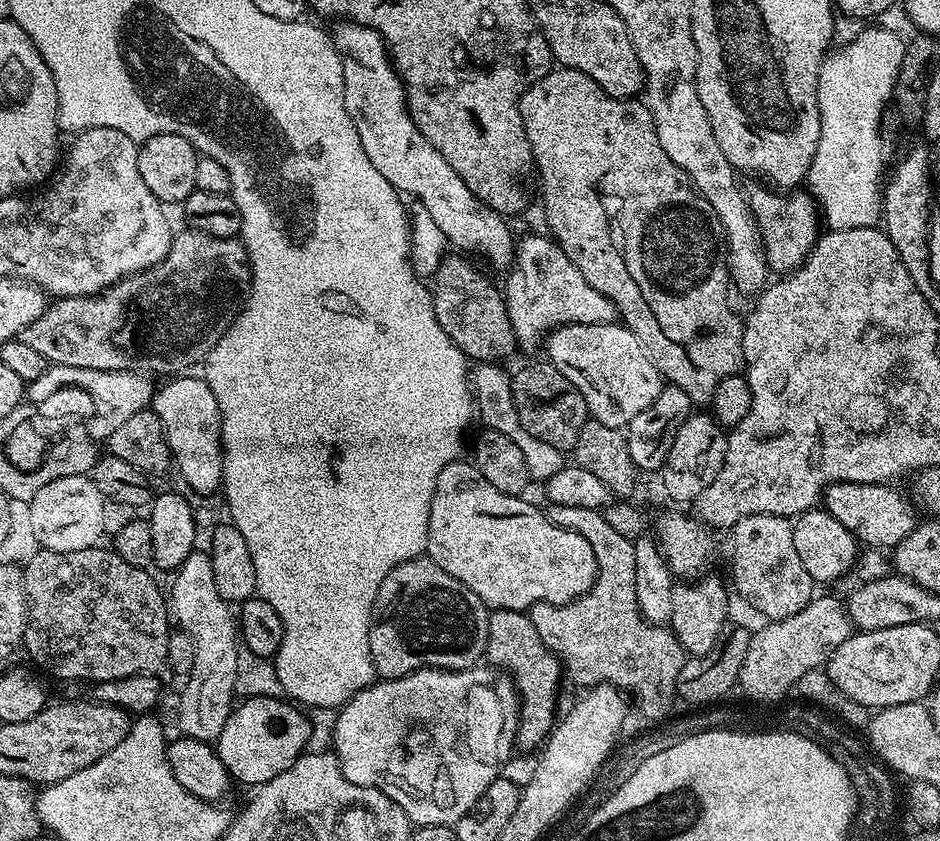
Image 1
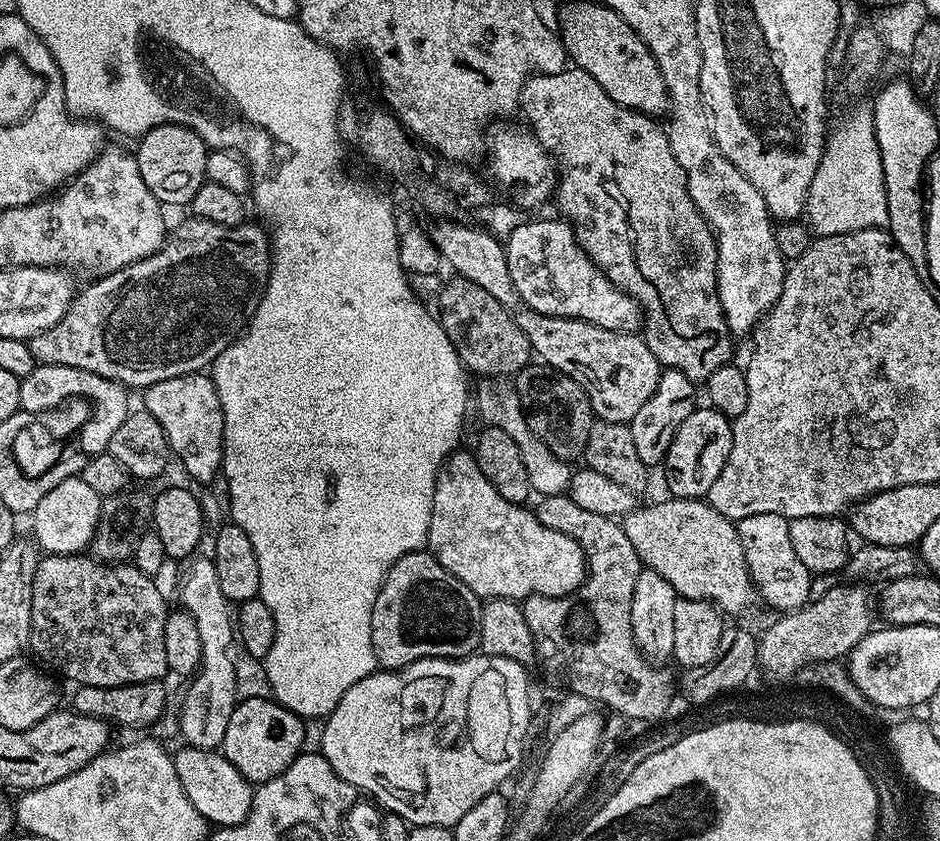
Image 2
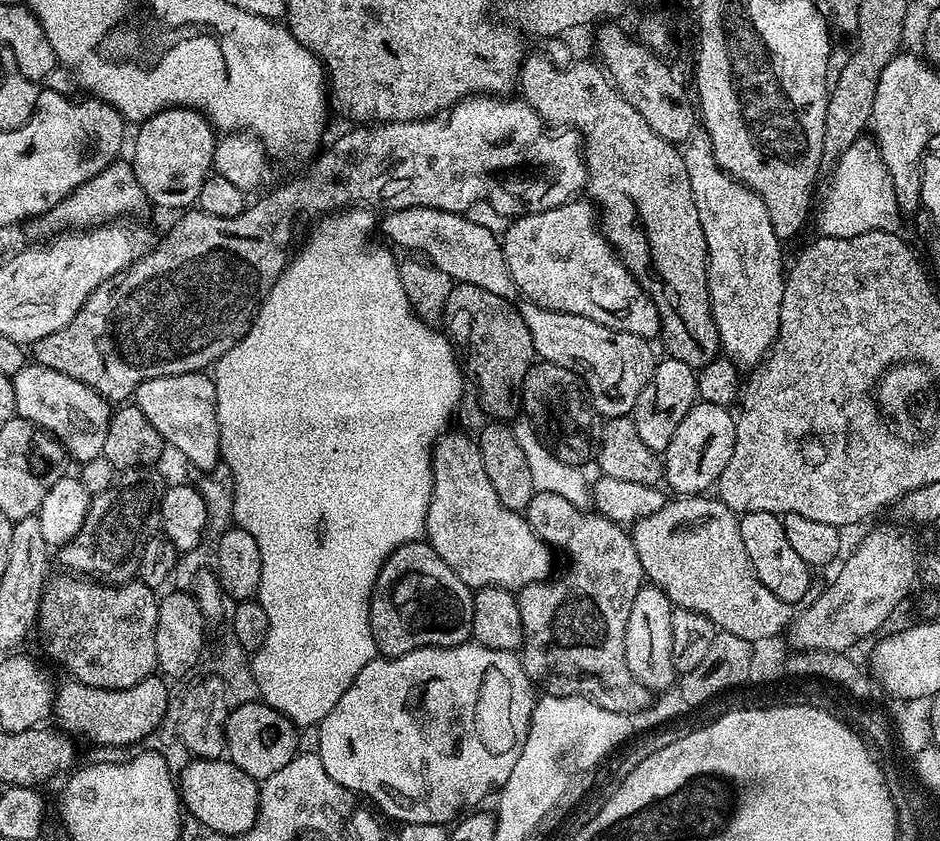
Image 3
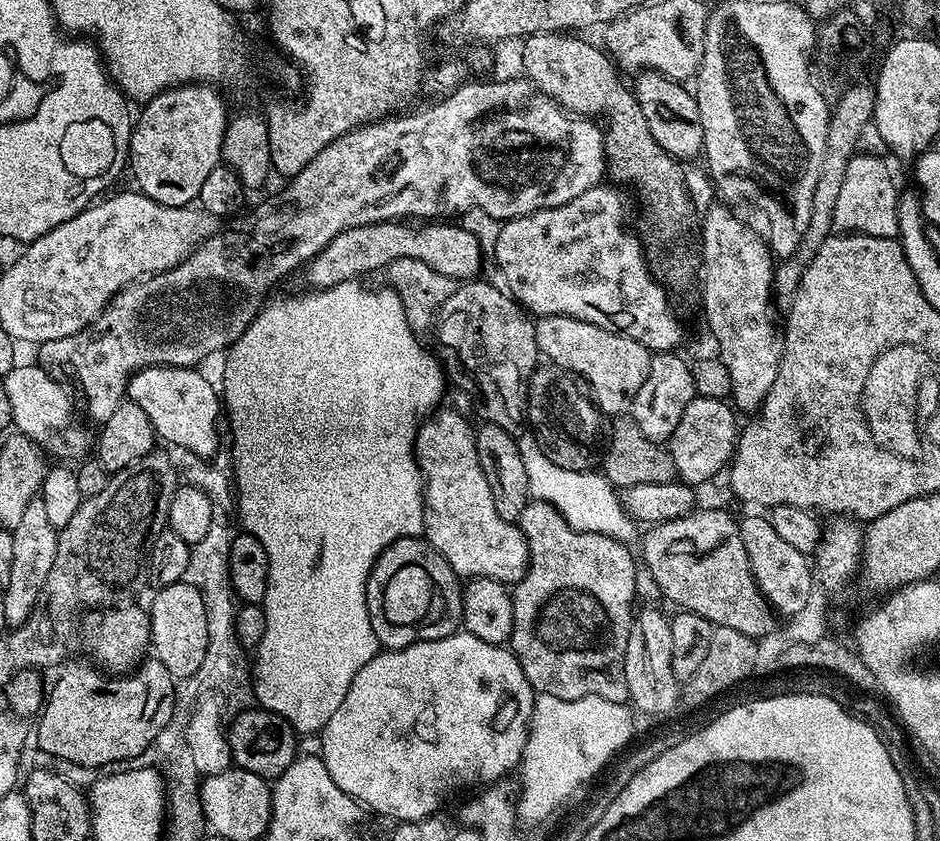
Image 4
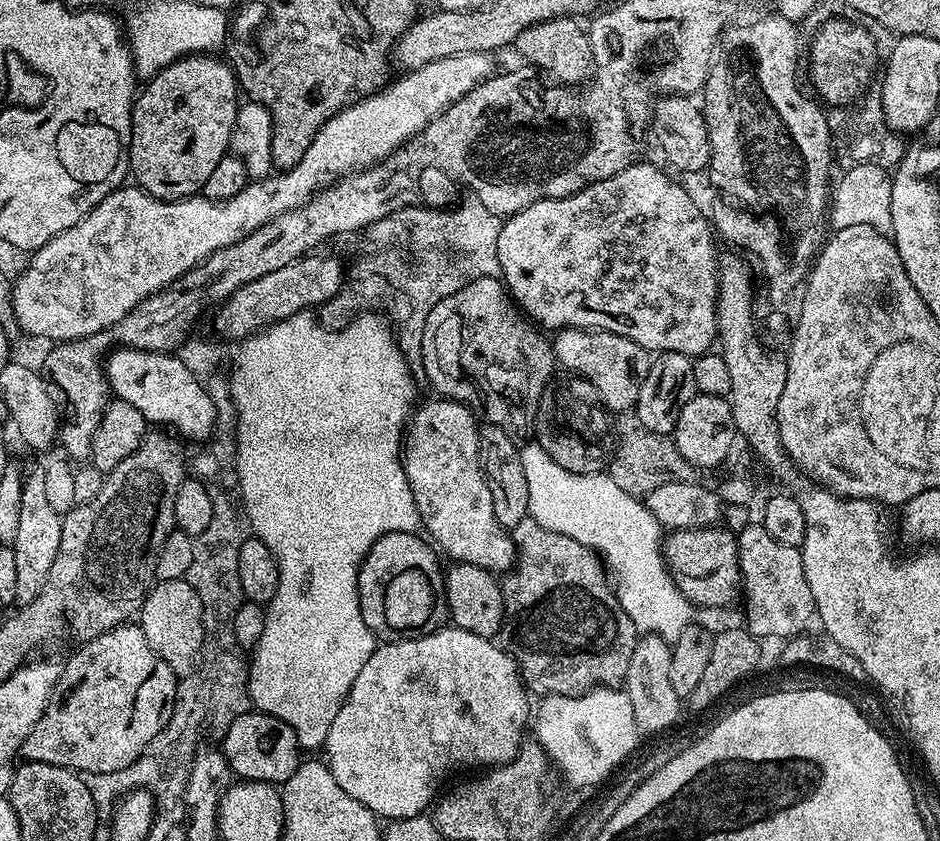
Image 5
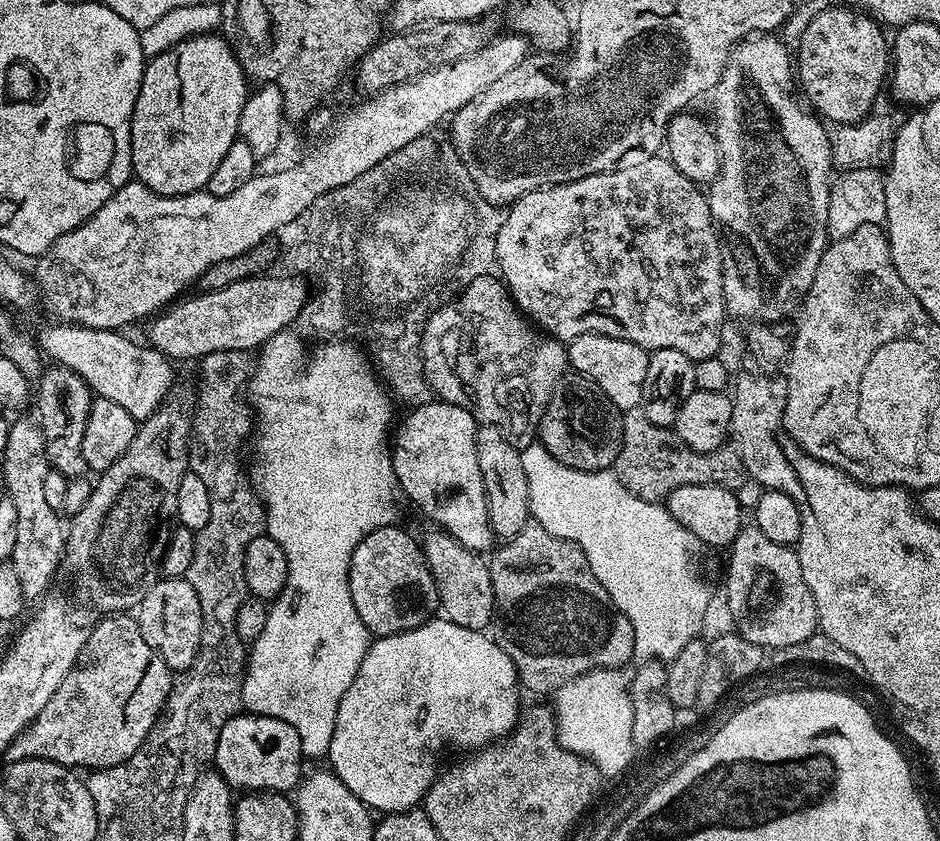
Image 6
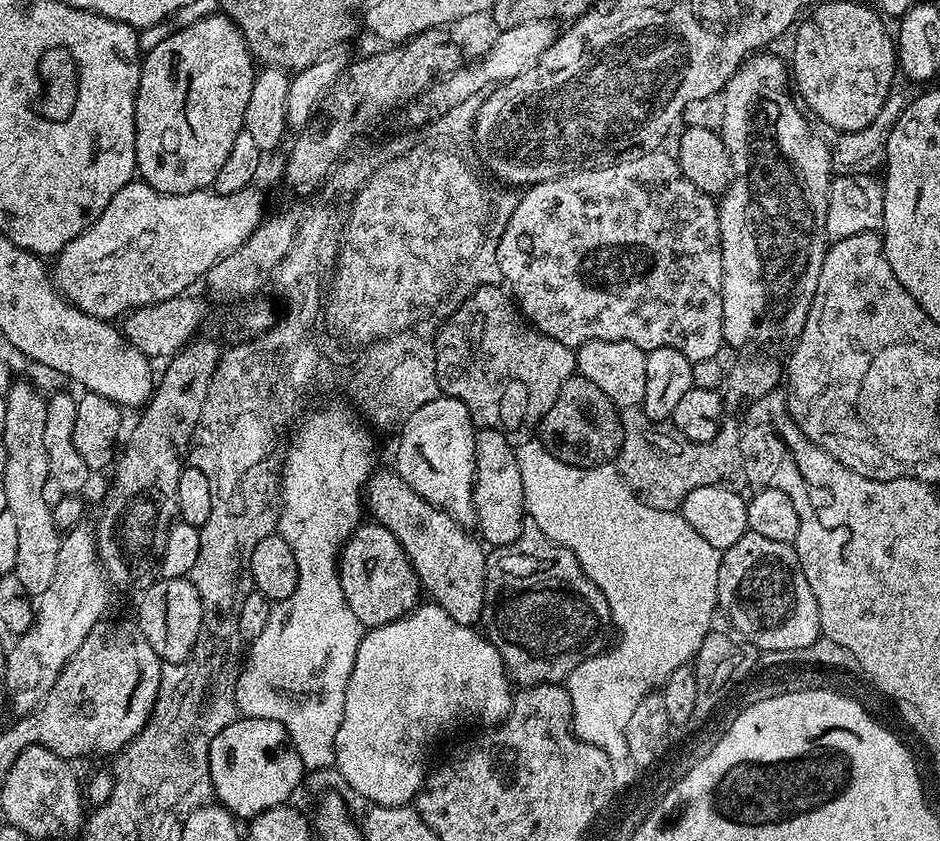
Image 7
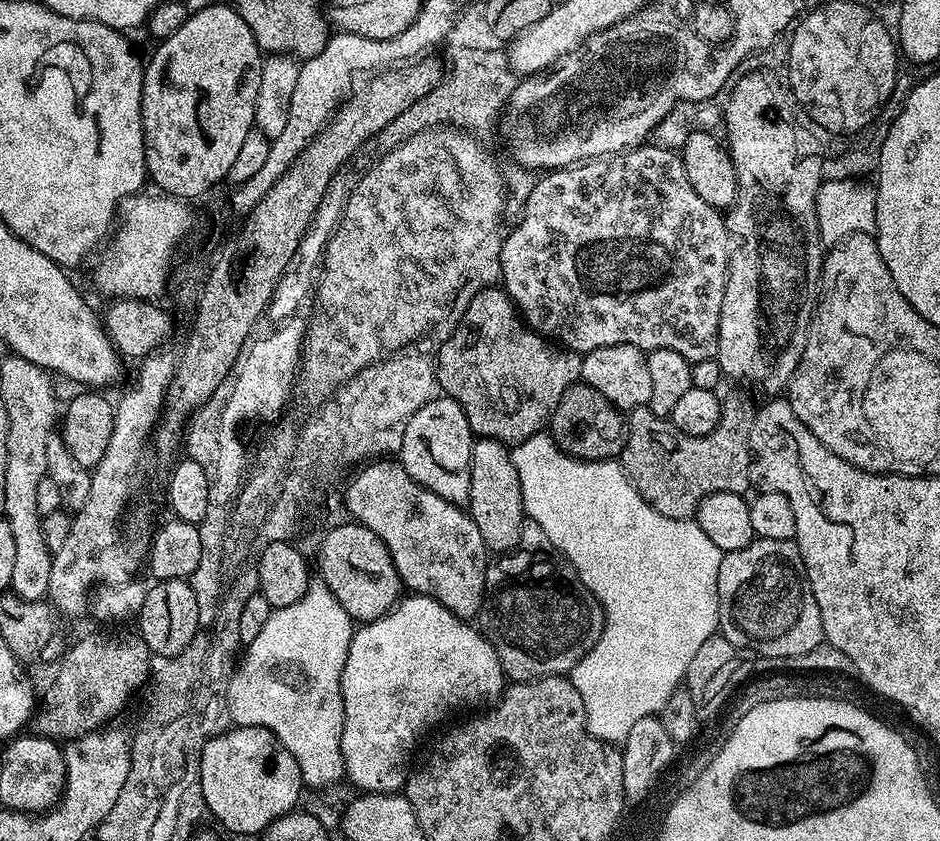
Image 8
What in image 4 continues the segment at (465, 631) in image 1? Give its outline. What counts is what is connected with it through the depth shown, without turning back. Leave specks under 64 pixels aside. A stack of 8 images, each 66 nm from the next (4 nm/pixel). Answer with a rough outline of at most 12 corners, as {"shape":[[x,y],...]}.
{"shape":[[398,538],[368,575],[384,650],[452,636],[461,577],[431,542]]}

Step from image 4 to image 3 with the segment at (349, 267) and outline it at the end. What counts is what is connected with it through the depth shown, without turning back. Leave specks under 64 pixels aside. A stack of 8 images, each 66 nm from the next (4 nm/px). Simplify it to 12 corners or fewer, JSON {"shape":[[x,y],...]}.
{"shape":[[383,213],[389,245],[515,301],[504,245],[471,215]]}

